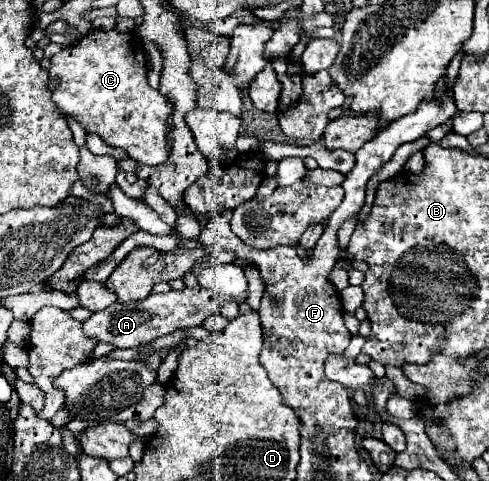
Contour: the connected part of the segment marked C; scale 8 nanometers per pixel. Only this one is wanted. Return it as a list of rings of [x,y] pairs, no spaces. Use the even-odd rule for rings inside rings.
[[[93,30],[93,32],[89,32],[85,38],[77,40],[75,44],[71,44],[67,50],[61,50],[59,54],[55,54],[55,56],[51,58],[49,74],[51,74],[53,78],[59,78],[59,80],[61,80],[59,88],[53,90],[53,102],[55,102],[55,106],[57,106],[65,116],[73,116],[73,118],[77,118],[77,120],[81,122],[81,126],[85,128],[85,132],[99,134],[109,146],[123,148],[123,150],[127,152],[127,156],[129,156],[131,160],[139,162],[139,164],[145,164],[145,166],[157,166],[157,164],[163,164],[163,162],[167,160],[167,156],[169,156],[169,148],[171,148],[171,146],[169,146],[169,124],[167,124],[167,120],[171,118],[171,102],[169,102],[159,90],[155,90],[155,88],[149,86],[149,82],[147,82],[145,54],[143,54],[143,42],[141,42],[135,34],[127,34],[127,32],[119,32],[119,30],[109,30],[109,32],[105,32],[105,30]]]

